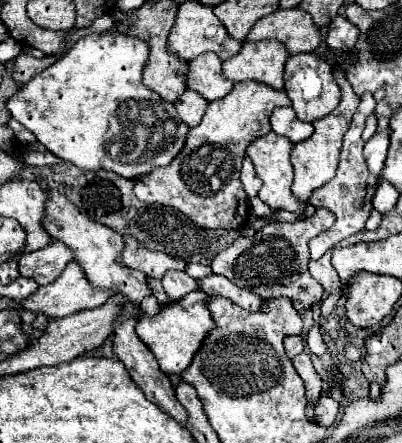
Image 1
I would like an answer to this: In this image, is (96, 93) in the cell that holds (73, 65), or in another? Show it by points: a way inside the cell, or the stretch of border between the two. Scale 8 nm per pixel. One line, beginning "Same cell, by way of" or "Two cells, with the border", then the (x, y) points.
Same cell, by way of (88, 76)

